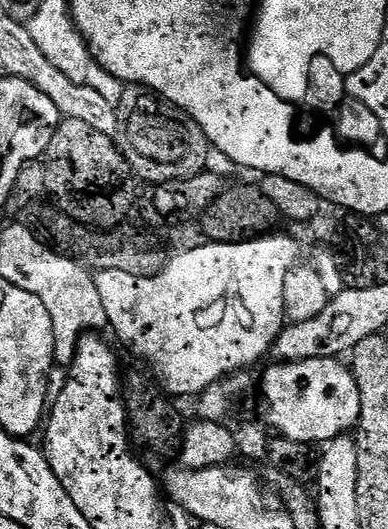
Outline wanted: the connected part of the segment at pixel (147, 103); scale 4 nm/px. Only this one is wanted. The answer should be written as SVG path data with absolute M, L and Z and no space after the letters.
M139 86L124 87L115 113L121 126L117 133L119 150L140 181L148 180L151 186L175 186L207 171L206 156L212 147L189 114Z

